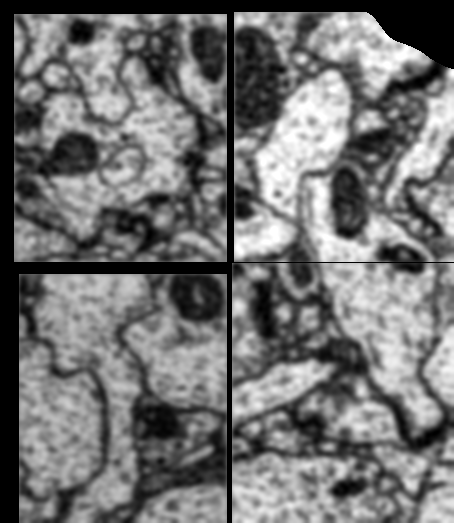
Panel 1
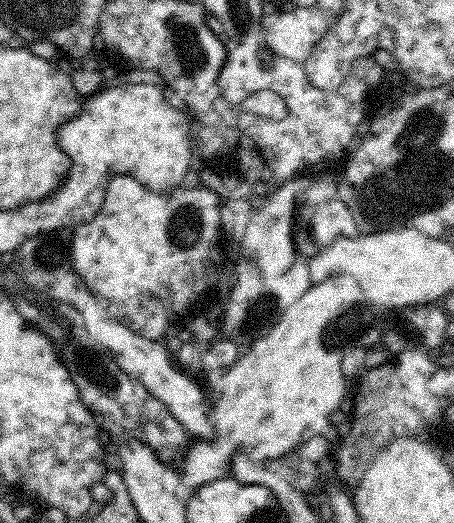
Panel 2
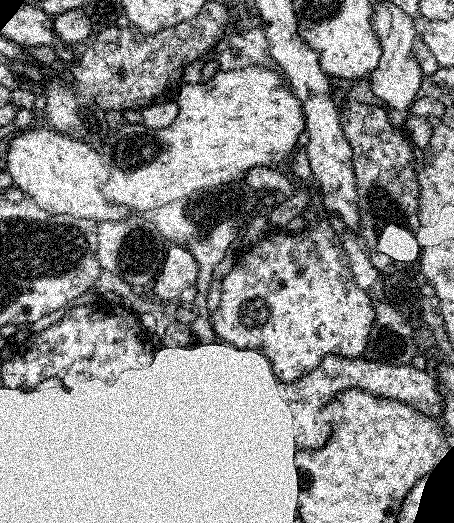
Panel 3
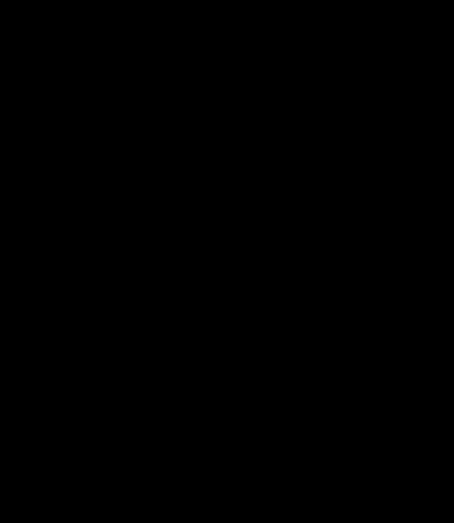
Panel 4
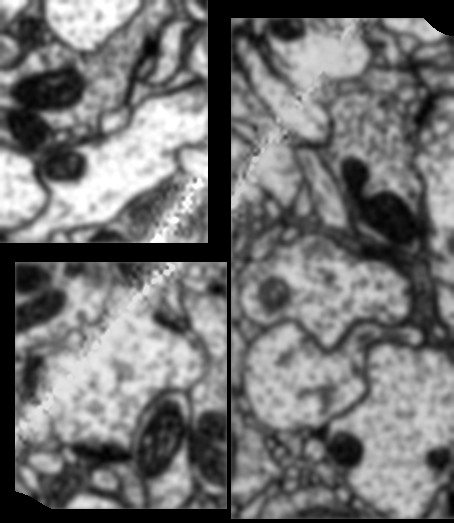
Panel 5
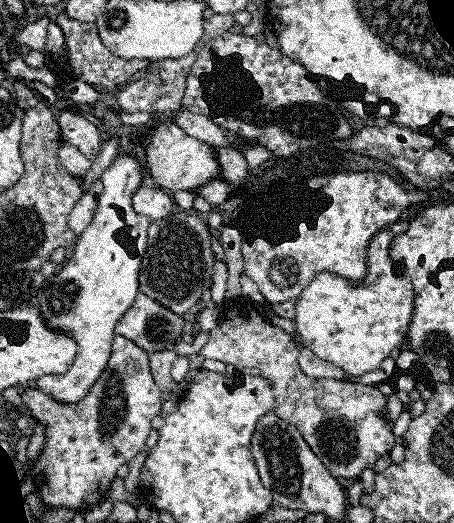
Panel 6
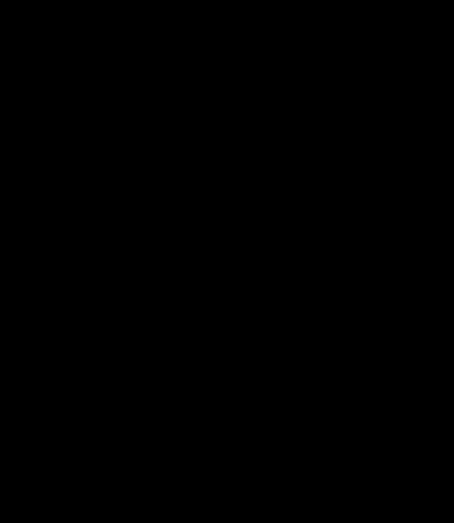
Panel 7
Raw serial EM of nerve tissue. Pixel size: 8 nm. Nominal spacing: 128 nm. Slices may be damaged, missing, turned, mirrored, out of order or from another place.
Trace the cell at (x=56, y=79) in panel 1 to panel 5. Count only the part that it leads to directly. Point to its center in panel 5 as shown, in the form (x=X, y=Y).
(x=48, y=463)

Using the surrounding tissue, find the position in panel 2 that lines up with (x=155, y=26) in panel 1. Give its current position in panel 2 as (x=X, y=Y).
(x=413, y=76)

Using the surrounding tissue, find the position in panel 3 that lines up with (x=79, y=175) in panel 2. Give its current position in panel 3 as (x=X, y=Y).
(x=322, y=404)

